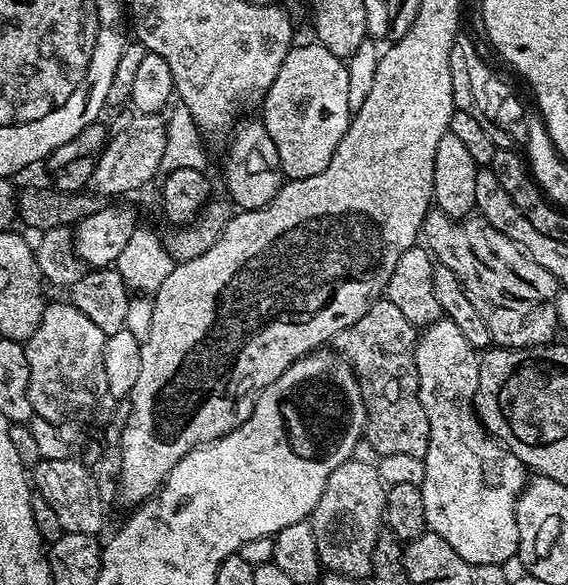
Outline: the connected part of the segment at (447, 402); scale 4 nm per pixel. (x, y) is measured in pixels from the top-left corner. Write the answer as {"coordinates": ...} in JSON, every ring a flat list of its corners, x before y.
{"coordinates":[[439,319,421,330,418,345,414,349,418,372,420,403,428,415,430,442,424,458,424,479,420,486,424,499,424,515,429,532,445,539,471,567,482,564,503,565,518,552,518,528,516,527,516,503,528,480,526,466,501,445,497,437,490,436,478,414,474,412,474,396,478,394,480,375,479,350,473,349,456,328,456,323]]}

